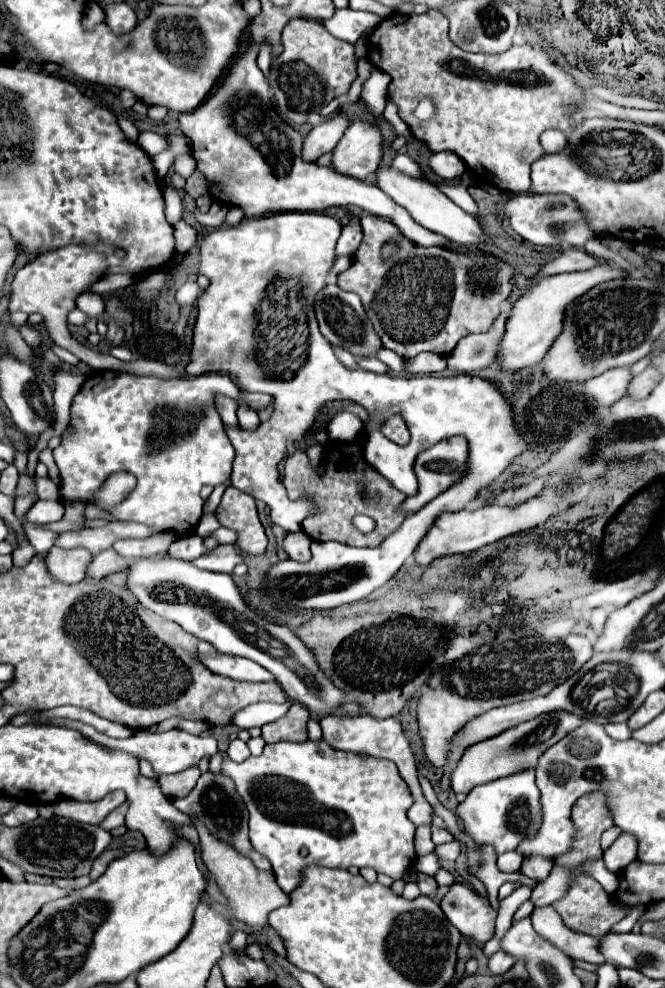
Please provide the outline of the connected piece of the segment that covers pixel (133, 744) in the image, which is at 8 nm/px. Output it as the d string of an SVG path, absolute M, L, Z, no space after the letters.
M67 720L65 726L71 726L71 728L77 728L81 734L85 734L87 738L95 740L97 744L103 744L107 748L117 748L117 750L123 750L128 752L136 759L149 760L153 770L161 776L161 774L175 774L175 772L181 772L181 770L187 770L191 766L199 766L199 762L203 758L211 758L215 754L219 754L219 746L217 746L217 740L209 734L201 734L201 736L193 736L189 732L183 732L183 730L169 730L169 732L163 733L149 733L147 731L137 731L133 736L125 739L109 738L101 732L97 732L93 726L89 724L83 724L83 722L75 722L75 720Z

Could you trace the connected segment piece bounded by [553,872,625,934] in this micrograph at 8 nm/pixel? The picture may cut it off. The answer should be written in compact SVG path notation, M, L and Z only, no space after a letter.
M585 872L573 876L573 880L567 888L567 894L561 900L553 902L553 908L563 918L567 928L571 928L575 932L583 932L583 934L607 932L615 922L619 922L625 916L625 912L621 908L611 906L611 896L601 888L601 884Z

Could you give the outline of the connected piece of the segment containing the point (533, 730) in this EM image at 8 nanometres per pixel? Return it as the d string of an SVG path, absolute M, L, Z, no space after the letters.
M547 712L543 716L537 716L535 720L527 720L523 724L517 724L515 728L509 728L507 732L501 732L499 736L493 736L489 740L483 740L479 744L473 744L465 750L463 758L457 762L457 768L451 778L451 788L455 794L459 792L469 792L471 788L497 780L501 776L509 776L515 772L521 772L525 768L535 768L537 758L551 748L555 742L565 738L569 732L579 728L583 720L571 712Z

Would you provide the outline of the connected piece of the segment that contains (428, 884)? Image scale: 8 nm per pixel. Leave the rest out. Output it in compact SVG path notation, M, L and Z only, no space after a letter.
M419 874L419 876L417 876L417 884L419 884L421 894L425 894L425 896L433 896L433 894L437 892L437 882L435 882L433 876Z

